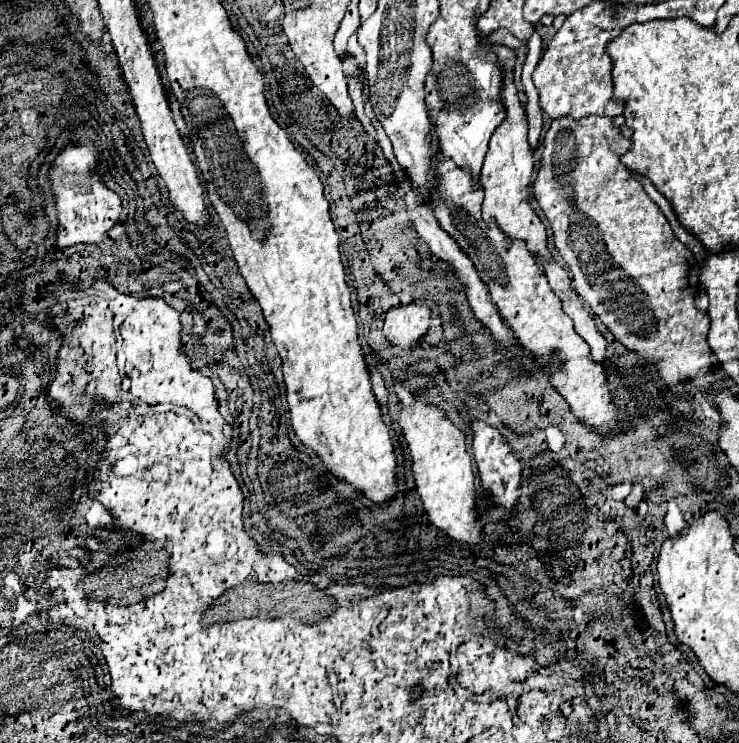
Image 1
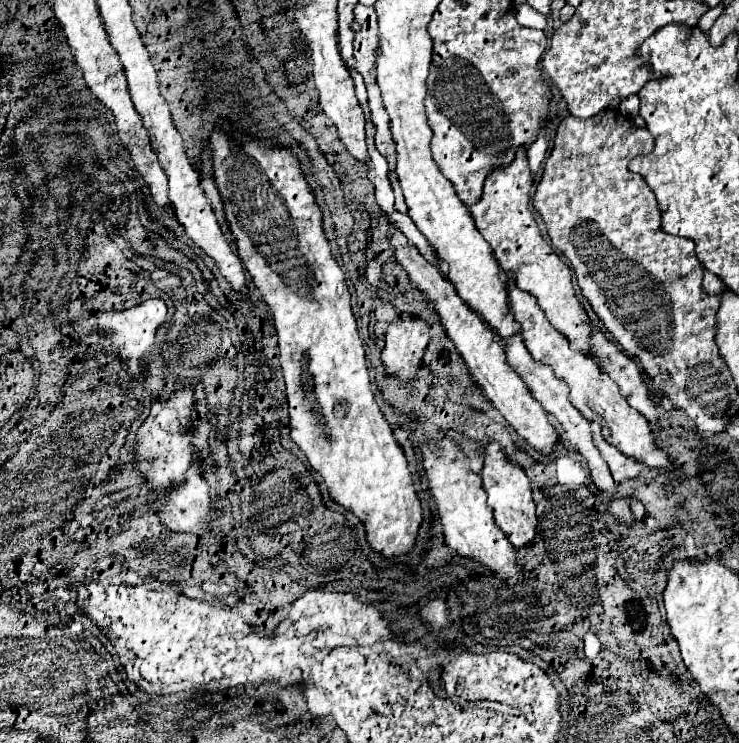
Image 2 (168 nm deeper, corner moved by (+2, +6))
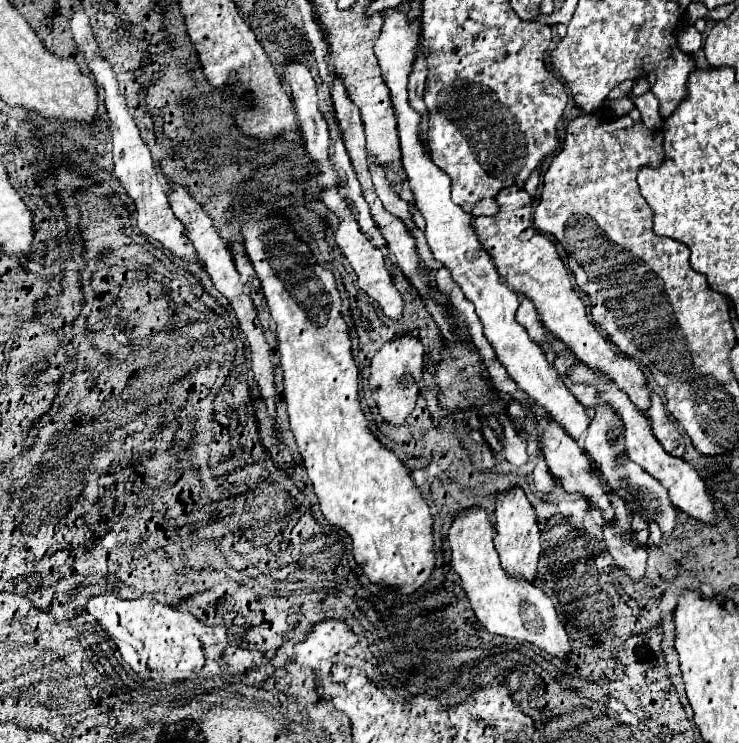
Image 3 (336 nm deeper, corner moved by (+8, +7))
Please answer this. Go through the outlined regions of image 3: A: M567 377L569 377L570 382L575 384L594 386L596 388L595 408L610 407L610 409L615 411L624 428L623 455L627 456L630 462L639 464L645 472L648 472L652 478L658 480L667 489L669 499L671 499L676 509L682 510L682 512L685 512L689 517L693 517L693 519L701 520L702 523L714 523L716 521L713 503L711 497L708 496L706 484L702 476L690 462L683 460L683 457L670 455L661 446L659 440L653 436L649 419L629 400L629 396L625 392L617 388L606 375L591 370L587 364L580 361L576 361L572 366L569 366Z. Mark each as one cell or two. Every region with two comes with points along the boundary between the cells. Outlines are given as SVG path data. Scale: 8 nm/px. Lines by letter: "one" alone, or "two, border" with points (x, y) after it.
A: one

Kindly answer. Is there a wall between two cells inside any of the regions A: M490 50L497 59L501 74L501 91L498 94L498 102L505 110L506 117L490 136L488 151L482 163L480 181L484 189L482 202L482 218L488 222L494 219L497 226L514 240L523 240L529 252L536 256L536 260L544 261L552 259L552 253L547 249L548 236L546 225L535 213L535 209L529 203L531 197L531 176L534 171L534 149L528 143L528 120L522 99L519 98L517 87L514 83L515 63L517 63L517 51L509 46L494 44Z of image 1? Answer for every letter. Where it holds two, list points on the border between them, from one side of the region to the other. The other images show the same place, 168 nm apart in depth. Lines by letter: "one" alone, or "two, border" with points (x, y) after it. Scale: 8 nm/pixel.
A: one

